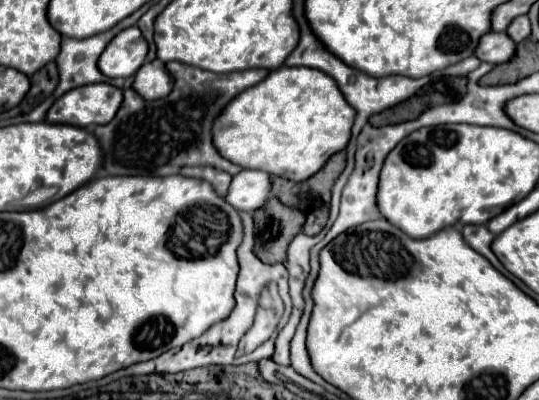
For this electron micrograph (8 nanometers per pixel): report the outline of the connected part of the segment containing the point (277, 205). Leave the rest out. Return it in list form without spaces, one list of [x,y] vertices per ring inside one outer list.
[[[271,197],[265,207],[253,213],[255,219],[255,253],[265,263],[285,261],[291,239],[301,231],[305,215]]]

